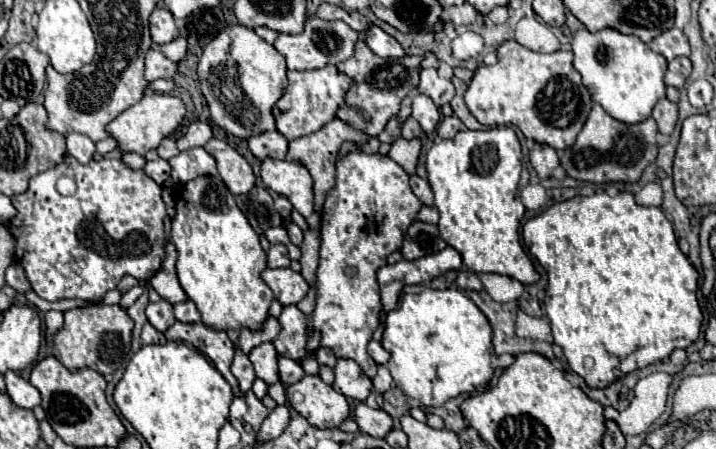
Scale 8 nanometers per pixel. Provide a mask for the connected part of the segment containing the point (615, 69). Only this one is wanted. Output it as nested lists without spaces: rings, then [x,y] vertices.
[[[582,28],[574,34],[572,54],[574,68],[580,72],[592,100],[598,102],[612,118],[624,124],[638,124],[650,118],[656,102],[666,96],[666,58],[652,52],[636,36],[624,36],[612,28],[604,28],[592,34]]]

